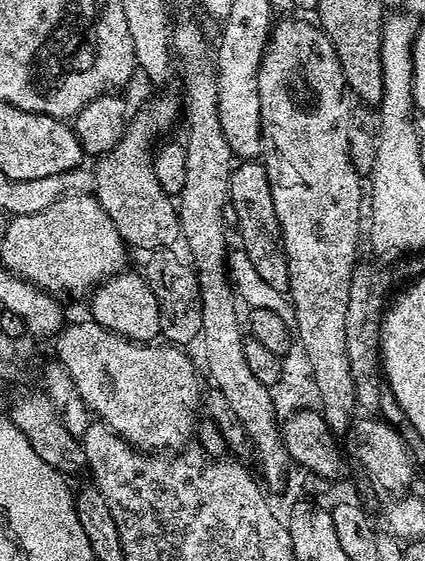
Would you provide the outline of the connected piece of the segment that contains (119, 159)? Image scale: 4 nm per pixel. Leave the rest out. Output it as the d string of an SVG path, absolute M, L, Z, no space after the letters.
M156 95L149 101L148 107L144 107L140 112L131 116L130 122L124 128L124 135L107 153L99 156L95 160L96 172L92 175L92 183L96 200L106 209L106 217L114 221L114 229L124 238L125 244L129 248L137 247L143 253L156 251L160 248L171 248L174 241L180 239L180 216L177 204L173 196L167 195L158 185L158 177L154 177L154 165L152 156L154 154L154 144L172 127L172 122L177 122L178 116L182 111L182 103L179 98L172 95Z

